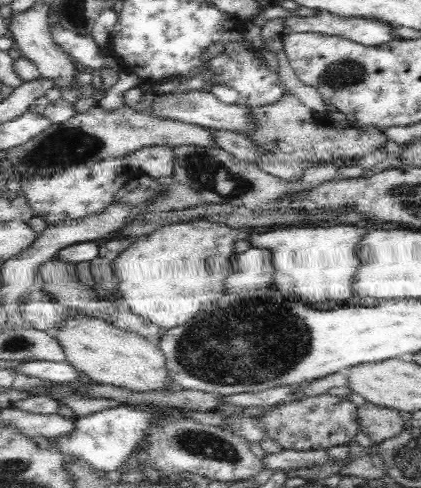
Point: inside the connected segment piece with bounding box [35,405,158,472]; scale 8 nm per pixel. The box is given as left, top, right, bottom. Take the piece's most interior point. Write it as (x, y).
(103, 439)

